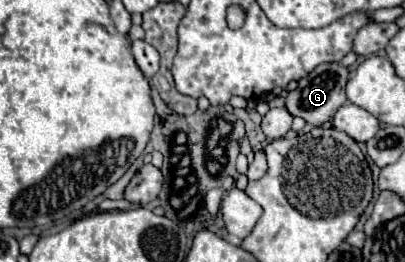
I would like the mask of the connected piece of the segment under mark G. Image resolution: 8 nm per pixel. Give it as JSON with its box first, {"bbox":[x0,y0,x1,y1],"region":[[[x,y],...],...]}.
{"bbox":[287,62,349,126],"region":[[[339,62],[321,64],[309,76],[299,80],[297,90],[287,94],[287,110],[293,116],[305,118],[307,124],[311,124],[311,126],[321,126],[321,124],[329,122],[333,118],[333,114],[337,112],[337,108],[347,102],[347,94],[345,94],[347,80],[349,80],[349,68],[347,66],[343,66]]]}

